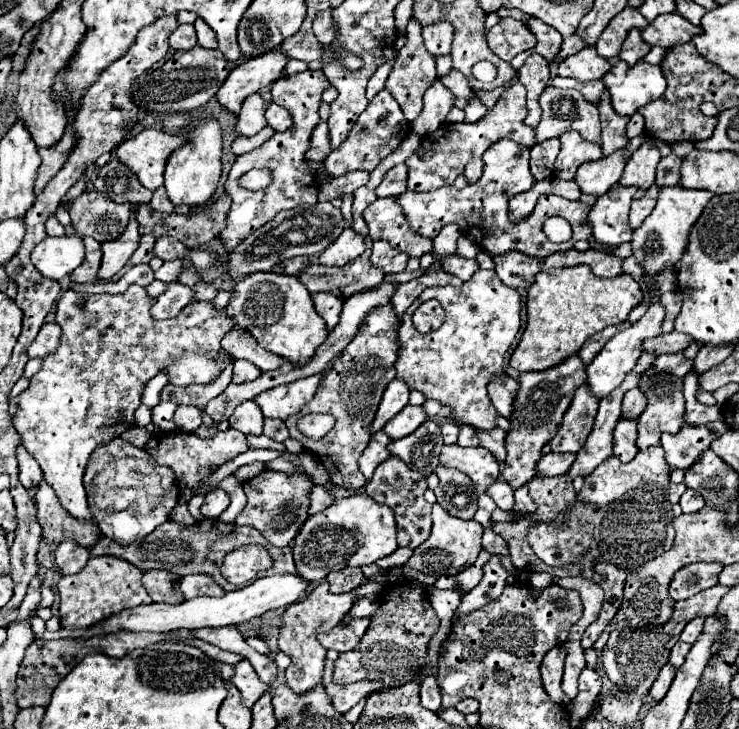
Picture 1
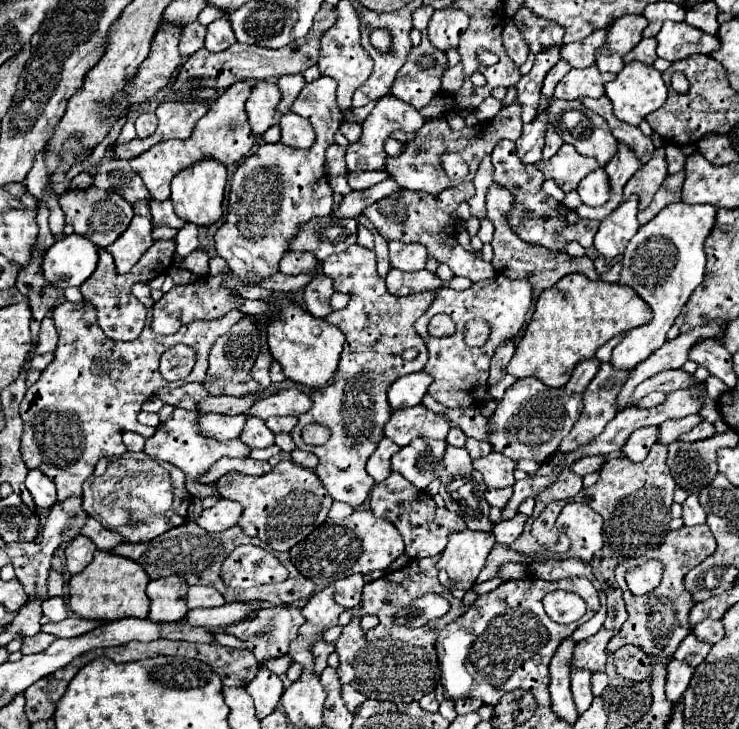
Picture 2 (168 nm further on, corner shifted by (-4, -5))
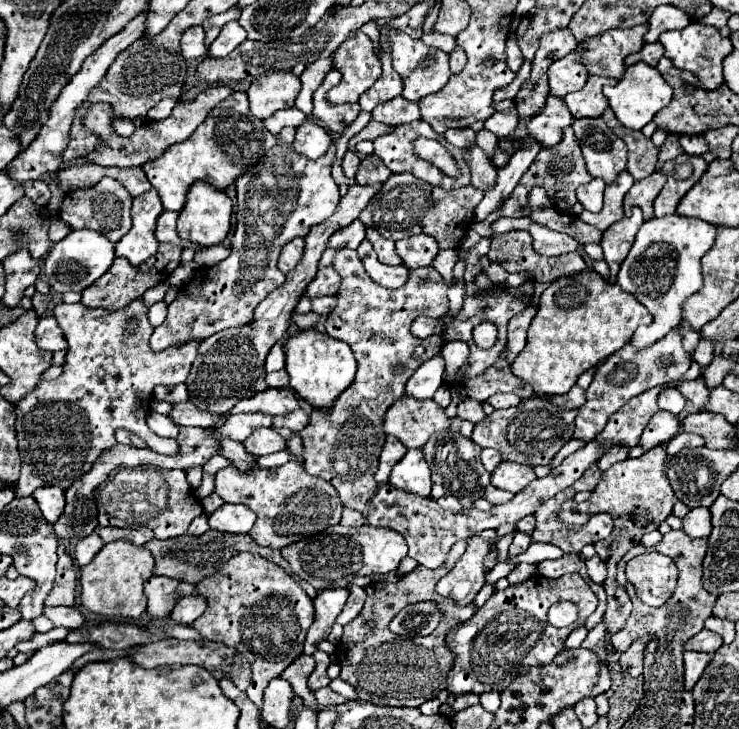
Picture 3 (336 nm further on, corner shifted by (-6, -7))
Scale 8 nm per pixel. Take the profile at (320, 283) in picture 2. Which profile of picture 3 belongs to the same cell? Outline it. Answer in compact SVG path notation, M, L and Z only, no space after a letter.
M330 266L324 268L316 274L316 278L310 282L310 286L306 288L306 296L308 298L322 298L322 296L334 296L338 292L340 286L340 276L338 272Z

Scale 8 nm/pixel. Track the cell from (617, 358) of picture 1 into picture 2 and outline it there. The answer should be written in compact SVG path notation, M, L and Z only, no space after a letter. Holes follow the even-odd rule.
M676 202L658 212L648 224L640 226L628 242L622 258L620 284L634 288L638 296L652 308L654 320L646 326L630 330L612 352L612 364L620 370L630 370L654 354L664 342L666 332L680 316L682 306L688 302L694 288L704 280L704 240L716 222L716 208L710 204L684 204ZM676 248L676 250L674 250Z

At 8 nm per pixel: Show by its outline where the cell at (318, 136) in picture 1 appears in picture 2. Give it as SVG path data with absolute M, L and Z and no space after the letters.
M332 144L332 146L326 150L326 172L328 172L328 176L348 174L344 154L346 154L346 148L342 148L342 146L338 146L338 144Z

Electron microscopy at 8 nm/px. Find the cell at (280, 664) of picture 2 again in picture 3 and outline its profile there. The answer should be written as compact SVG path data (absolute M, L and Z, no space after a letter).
M298 656L284 672L282 672L282 678L288 680L294 688L294 692L310 706L314 706L318 710L318 704L316 704L316 698L310 694L310 692L304 692L304 686L306 686L306 680L310 676L310 672L314 670L314 658L312 656Z

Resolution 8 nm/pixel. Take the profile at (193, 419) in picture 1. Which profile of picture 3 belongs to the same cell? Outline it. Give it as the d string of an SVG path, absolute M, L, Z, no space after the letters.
M230 414L226 418L226 422L216 430L224 438L244 442L254 432L254 428L270 426L270 424L272 424L272 418L266 416L266 414Z

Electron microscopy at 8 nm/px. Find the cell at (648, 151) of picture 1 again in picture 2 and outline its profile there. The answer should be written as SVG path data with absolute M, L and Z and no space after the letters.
M660 146L654 150L652 160L648 164L644 164L624 186L624 200L628 200L632 194L636 194L640 200L640 210L644 210L652 202L656 190L660 188L660 184L664 182L666 176L668 176L666 154L664 154L664 146Z

